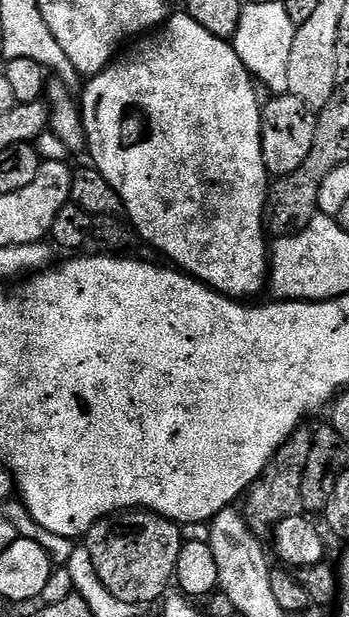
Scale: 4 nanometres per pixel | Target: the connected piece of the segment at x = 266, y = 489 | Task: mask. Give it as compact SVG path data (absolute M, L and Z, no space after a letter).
M306 428L294 430L281 444L271 463L261 472L261 476L251 485L246 495L245 513L256 531L270 531L290 514L296 513L303 506L301 480L305 480L305 468L309 464L309 451L313 448L312 431Z

